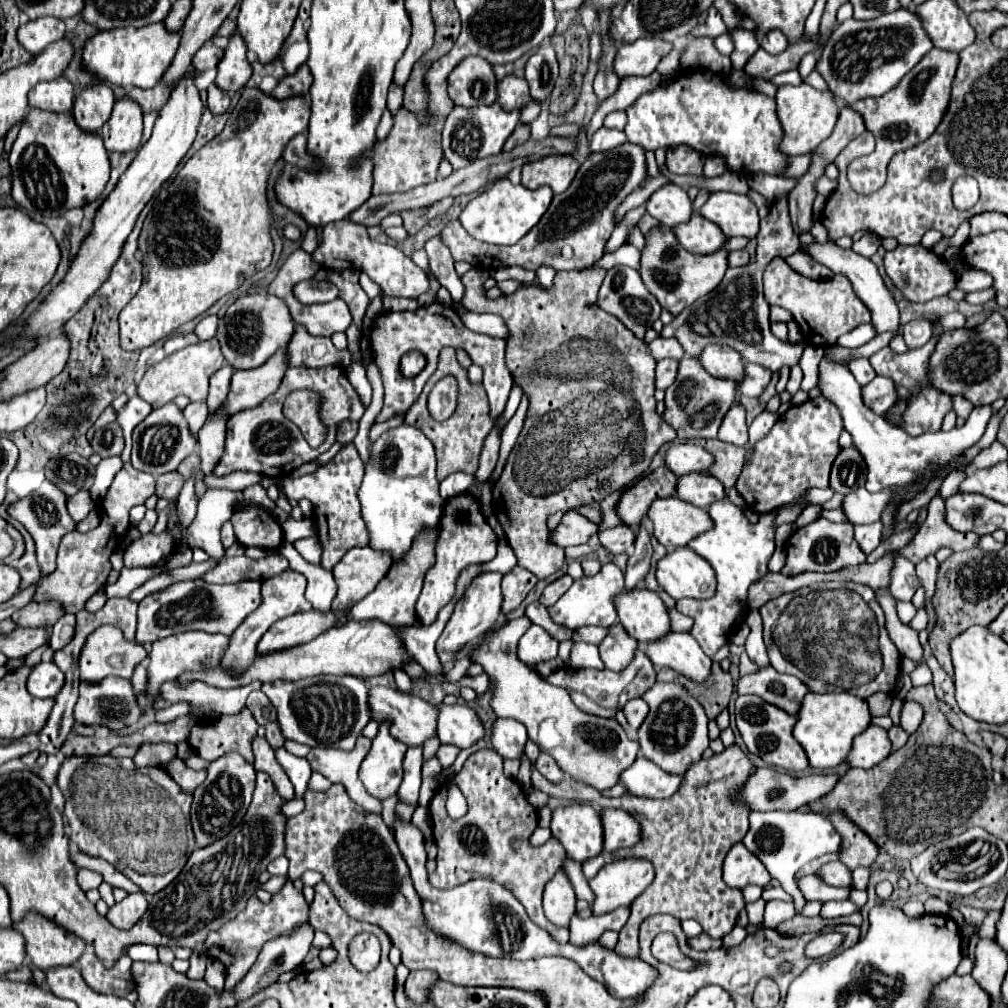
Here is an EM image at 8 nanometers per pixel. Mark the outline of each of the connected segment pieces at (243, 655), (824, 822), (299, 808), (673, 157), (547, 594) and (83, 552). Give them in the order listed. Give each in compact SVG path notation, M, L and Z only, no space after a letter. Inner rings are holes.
M285 570L283 574L275 576L275 578L269 578L263 582L263 602L259 606L259 610L255 610L255 614L251 614L243 626L239 626L239 630L235 630L235 634L231 636L231 648L227 648L223 660L221 660L221 666L233 670L233 672L243 672L249 664L247 662L253 662L255 654L257 654L257 642L259 638L281 618L285 616L291 616L291 614L297 614L297 612L305 612L305 610L311 610L311 604L305 600L305 578L299 574L299 572L293 572L293 570Z
M751 812L749 816L751 828L743 838L747 850L751 850L767 868L767 872L779 880L785 892L794 898L795 909L801 912L805 905L805 898L797 888L795 874L813 858L819 858L829 852L837 852L841 846L841 836L833 828L833 824L819 814L805 814L805 812Z
M294 798L288 802L285 802L281 807L281 811L286 818L290 818L301 813L304 810L304 808L304 800L302 798Z
M677 146L667 150L667 158L665 165L667 169L674 174L703 176L703 154L699 154L697 150L691 150L691 146Z
M565 574L565 576L561 576L561 578L557 578L555 582L551 582L545 590L543 590L543 594L541 594L541 598L539 598L539 602L543 604L543 606L553 606L569 588L571 588L571 584L573 584L573 578L569 576L569 574Z
M125 464L111 488L105 500L101 501L101 524L91 530L91 532L71 532L61 540L59 554L57 554L57 570L49 574L47 578L41 578L37 582L37 598L59 598L63 606L67 606L67 612L77 614L79 610L85 608L85 602L105 584L109 572L111 572L111 562L109 556L117 548L119 540L129 528L129 510L137 504L145 504L145 500L155 494L155 476L143 474L135 470L131 464Z

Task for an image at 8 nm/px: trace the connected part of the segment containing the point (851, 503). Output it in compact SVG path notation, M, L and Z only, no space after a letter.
M859 488L843 498L841 510L849 524L871 524L877 522L885 504L891 500L891 490L883 490L879 494L873 494L865 488Z

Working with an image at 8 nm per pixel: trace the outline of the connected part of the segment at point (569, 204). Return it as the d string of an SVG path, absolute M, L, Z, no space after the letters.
M627 142L627 146L619 146L619 150L589 154L571 186L563 194L553 196L543 220L517 244L491 246L475 242L463 230L459 220L447 222L441 232L441 240L451 250L453 260L465 260L487 270L495 270L499 266L521 266L525 270L535 270L541 264L547 264L555 270L585 270L603 258L605 244L613 232L615 208L641 184L645 176L645 150L639 150L635 144Z

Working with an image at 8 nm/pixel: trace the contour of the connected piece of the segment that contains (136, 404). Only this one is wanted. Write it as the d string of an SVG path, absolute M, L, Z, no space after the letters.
M139 396L129 398L129 402L123 406L123 410L117 414L117 422L123 426L125 448L121 454L123 463L130 461L132 450L132 432L134 428L153 410L152 406Z

